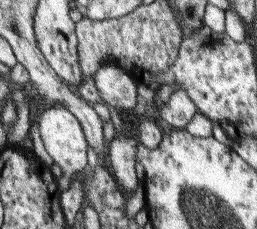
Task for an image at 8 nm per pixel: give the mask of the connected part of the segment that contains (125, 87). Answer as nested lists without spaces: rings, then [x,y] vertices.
[[[105,64],[93,78],[99,96],[109,106],[119,111],[135,108],[138,84],[120,66]]]

